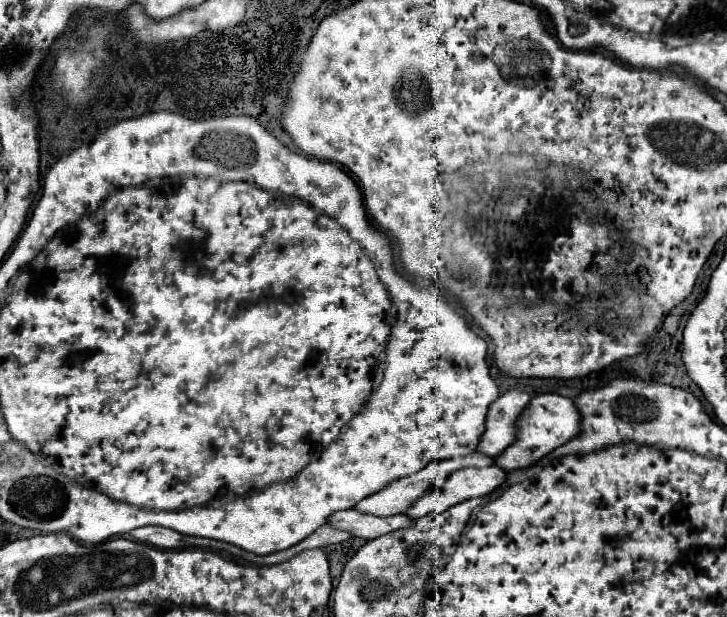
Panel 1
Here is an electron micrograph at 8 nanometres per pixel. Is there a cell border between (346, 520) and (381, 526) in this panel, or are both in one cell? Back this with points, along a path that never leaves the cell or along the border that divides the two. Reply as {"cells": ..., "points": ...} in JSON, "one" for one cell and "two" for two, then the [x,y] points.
{"cells":"one","points":[[363,525]]}

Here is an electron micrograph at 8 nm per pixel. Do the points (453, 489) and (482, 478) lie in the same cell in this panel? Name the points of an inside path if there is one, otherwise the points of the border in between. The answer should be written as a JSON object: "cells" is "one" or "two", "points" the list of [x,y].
{"cells":"one","points":[[469,492]]}

